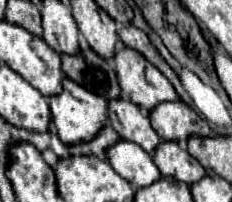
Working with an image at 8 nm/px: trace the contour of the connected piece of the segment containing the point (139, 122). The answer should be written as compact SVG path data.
M117 98L117 100L109 100L107 108L109 108L109 124L115 128L115 132L121 138L129 142L137 142L149 154L157 148L159 136L151 128L149 116L141 106Z

